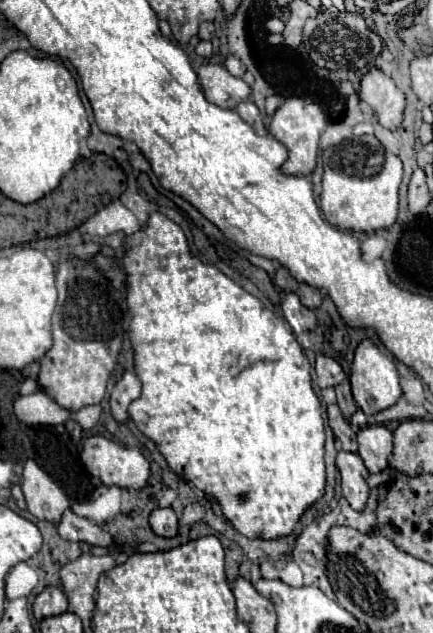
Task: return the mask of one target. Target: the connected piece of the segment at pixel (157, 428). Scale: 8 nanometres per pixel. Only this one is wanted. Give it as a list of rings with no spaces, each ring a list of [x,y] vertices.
[[[153,212],[141,230],[127,236],[123,242],[123,250],[125,250],[123,268],[125,268],[125,284],[127,284],[127,314],[131,318],[129,340],[133,346],[135,372],[137,372],[137,378],[143,382],[141,396],[129,404],[129,416],[133,418],[135,426],[157,444],[157,448],[167,458],[173,472],[177,472],[185,480],[191,480],[201,492],[211,494],[221,506],[223,516],[243,536],[277,538],[277,536],[291,534],[299,516],[311,504],[315,504],[325,492],[325,460],[323,460],[325,428],[323,428],[321,404],[311,386],[311,364],[305,358],[299,342],[295,340],[291,326],[283,318],[275,316],[269,308],[265,308],[265,304],[259,298],[251,296],[239,284],[227,278],[221,270],[217,270],[211,264],[203,264],[199,258],[195,258],[187,246],[187,238],[183,230],[173,220],[165,218],[161,212]]]

